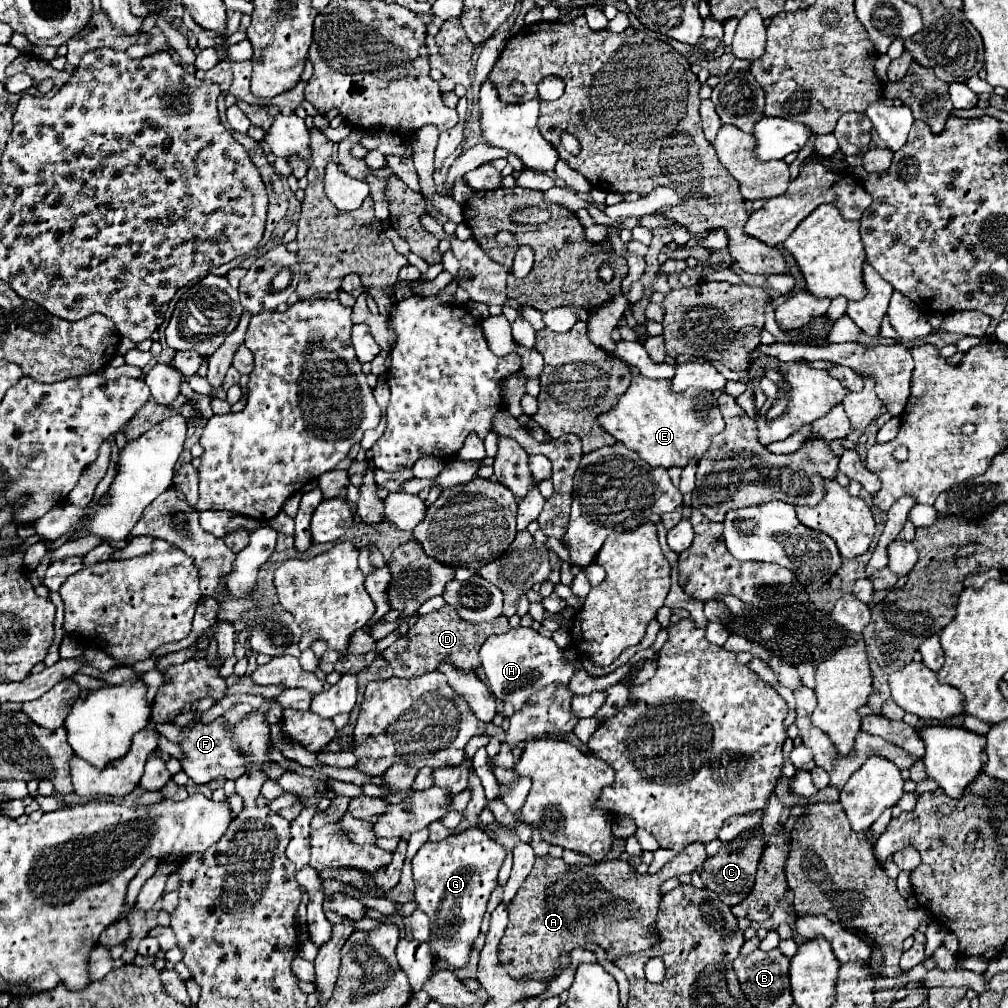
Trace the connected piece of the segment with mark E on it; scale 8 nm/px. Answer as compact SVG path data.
M636 374L630 388L616 398L616 404L598 416L598 424L654 468L684 466L690 458L700 458L708 450L710 436L724 430L712 392L698 388L674 392L672 380L650 380L642 374Z

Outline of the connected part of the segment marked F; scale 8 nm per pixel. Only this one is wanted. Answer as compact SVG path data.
M236 704L236 708L230 708L212 724L196 722L186 728L180 728L180 726L168 722L168 724L160 724L158 732L182 748L182 752L184 752L182 770L196 784L206 784L218 776L224 776L226 780L236 780L244 774L244 758L240 758L240 752L236 752L236 746L228 740L228 728L232 728L232 724L236 724L236 720L246 716L250 710L252 710L252 706L248 706L248 704Z

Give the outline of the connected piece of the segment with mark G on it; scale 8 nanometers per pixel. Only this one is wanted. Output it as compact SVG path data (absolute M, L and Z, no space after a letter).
M468 828L460 834L452 834L446 840L440 842L424 842L422 848L412 858L412 874L414 874L414 896L416 904L422 912L430 918L430 948L438 960L448 962L452 968L464 968L470 960L472 942L480 934L480 922L486 912L488 898L492 890L496 888L498 870L506 858L504 846L500 846L496 840L492 840L484 830L480 828Z

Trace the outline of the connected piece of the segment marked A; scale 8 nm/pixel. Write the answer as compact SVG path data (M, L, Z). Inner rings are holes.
M700 842L688 844L688 848L652 876L632 872L624 860L566 866L562 858L536 858L532 872L508 904L508 926L500 940L500 964L512 978L538 976L536 980L548 980L546 976L554 970L562 952L570 952L588 942L600 944L612 962L626 952L650 948L656 942L654 922L660 906L660 884L672 876L696 870L704 860L706 848Z

